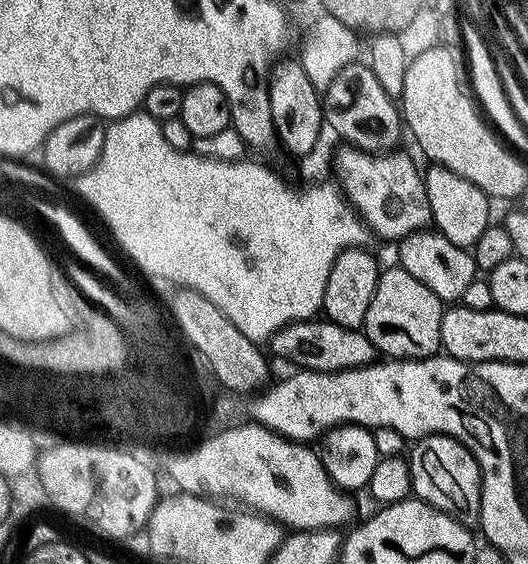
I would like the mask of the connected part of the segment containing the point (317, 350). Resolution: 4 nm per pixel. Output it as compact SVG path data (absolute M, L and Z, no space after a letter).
M327 319L293 321L269 338L267 349L279 360L290 361L298 370L310 369L312 373L334 373L344 369L372 365L379 357L377 348L361 329L339 327Z

